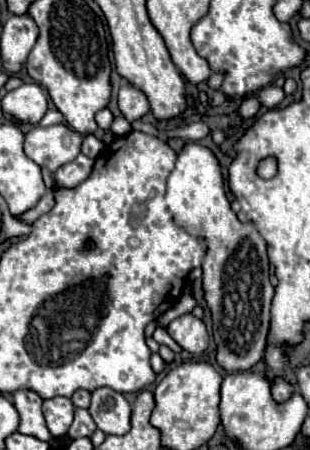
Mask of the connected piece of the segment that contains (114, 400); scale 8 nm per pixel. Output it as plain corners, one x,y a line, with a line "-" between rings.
112,388
94,390
88,412
104,434
126,434
130,430
130,404

